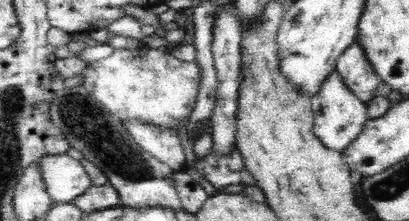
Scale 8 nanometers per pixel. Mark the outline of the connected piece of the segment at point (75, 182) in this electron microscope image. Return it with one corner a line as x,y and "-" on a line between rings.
68,152
41,157
37,167
41,169
43,183
54,204
74,203
92,186
91,177
81,161
69,156

